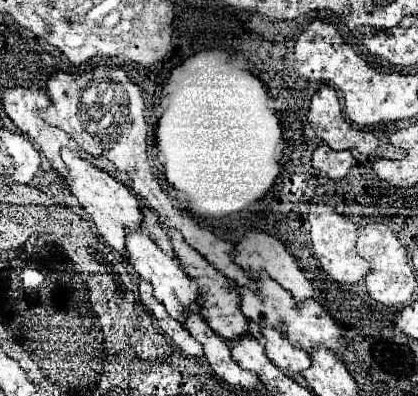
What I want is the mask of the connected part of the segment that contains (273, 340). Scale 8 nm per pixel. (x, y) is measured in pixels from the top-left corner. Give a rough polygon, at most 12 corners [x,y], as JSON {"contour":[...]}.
{"contour":[[263,329],[265,353],[285,373],[311,367],[303,349],[277,329]]}

